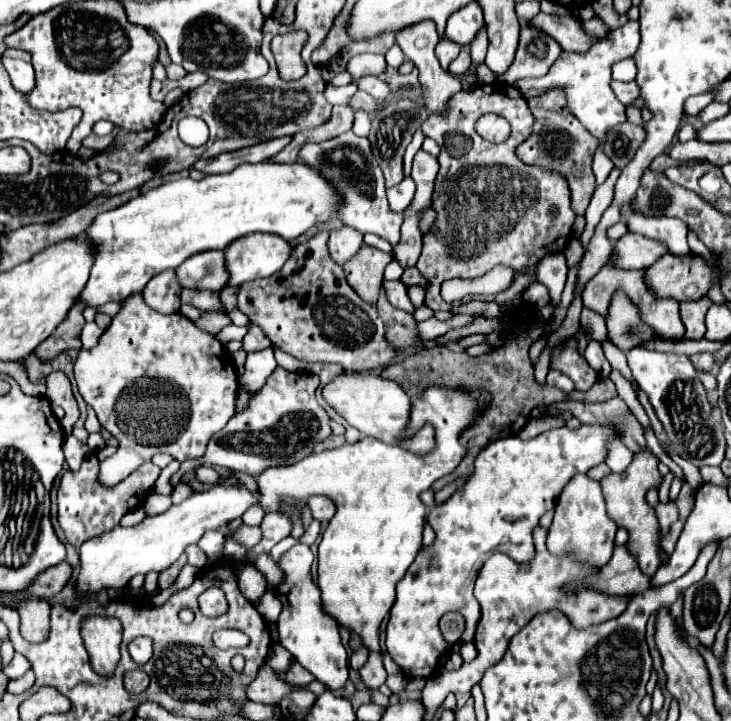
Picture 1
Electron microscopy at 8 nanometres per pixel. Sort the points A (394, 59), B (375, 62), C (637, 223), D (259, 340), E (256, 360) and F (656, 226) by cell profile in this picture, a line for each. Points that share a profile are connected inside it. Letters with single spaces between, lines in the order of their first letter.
A
B
C F
D
E

